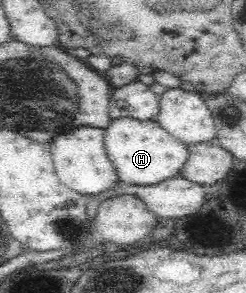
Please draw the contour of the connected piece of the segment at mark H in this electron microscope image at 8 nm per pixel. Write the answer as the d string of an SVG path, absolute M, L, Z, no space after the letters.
M130 117L111 119L103 129L106 156L110 159L119 181L150 186L179 176L182 164L188 160L188 149L174 139L156 120L136 120Z

